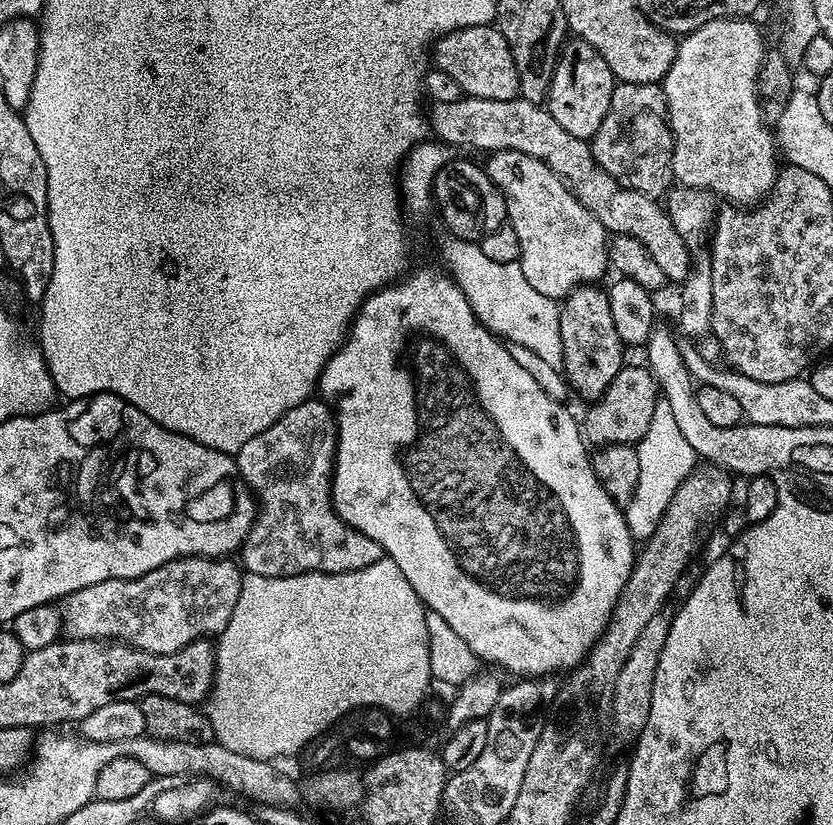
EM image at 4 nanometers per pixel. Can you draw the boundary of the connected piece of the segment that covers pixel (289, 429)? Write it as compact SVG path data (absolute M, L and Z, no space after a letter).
M323 399L303 400L282 414L274 426L254 434L234 459L258 505L256 521L238 553L245 573L297 576L303 572L349 572L374 566L382 559L378 542L342 522L332 507L336 417Z

